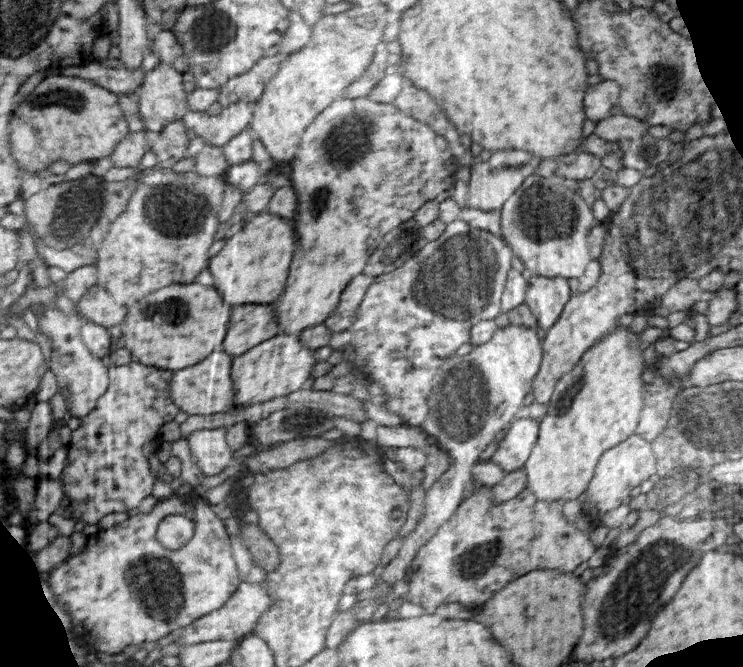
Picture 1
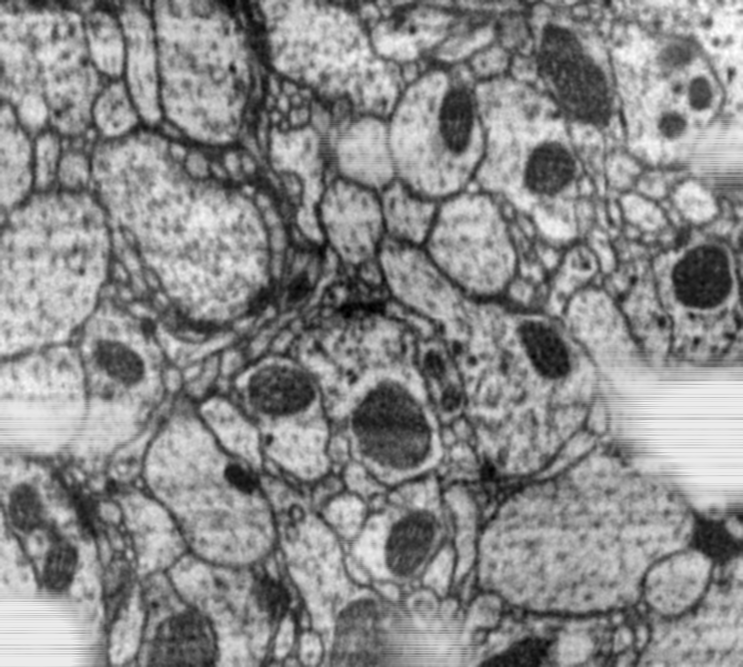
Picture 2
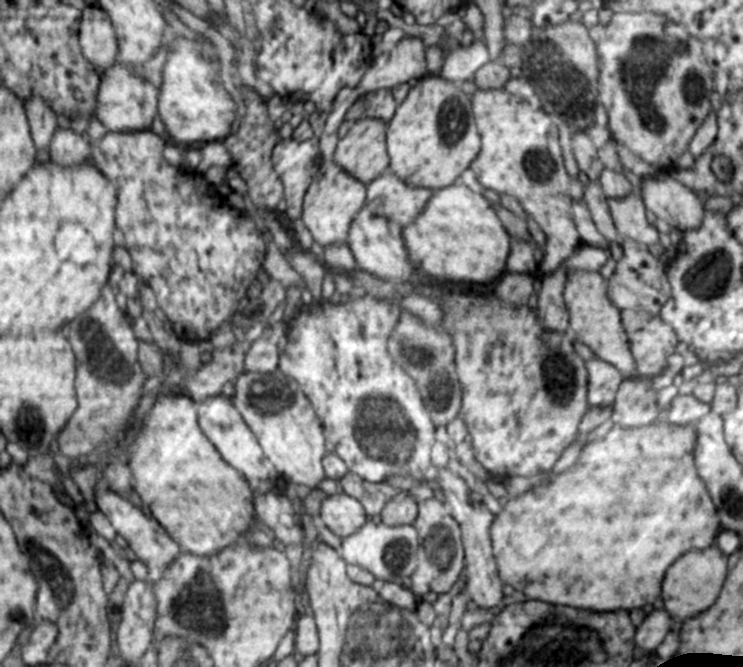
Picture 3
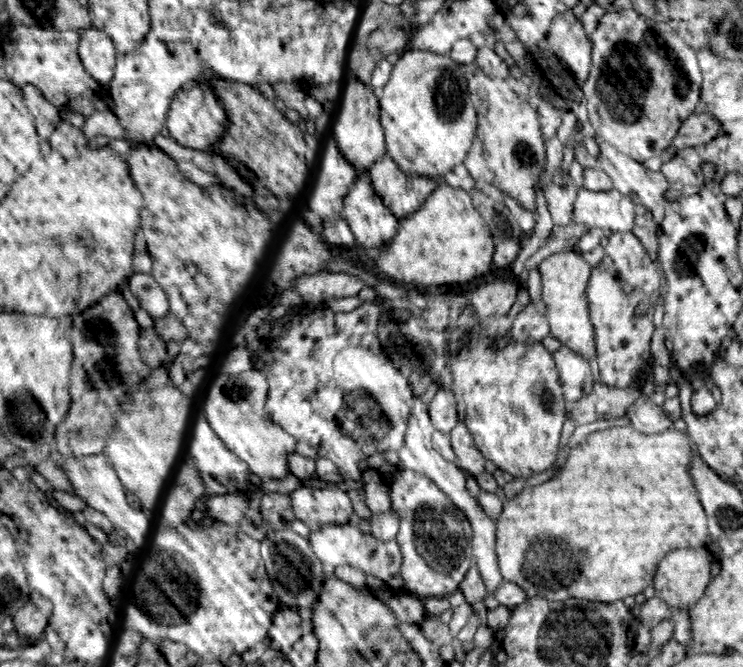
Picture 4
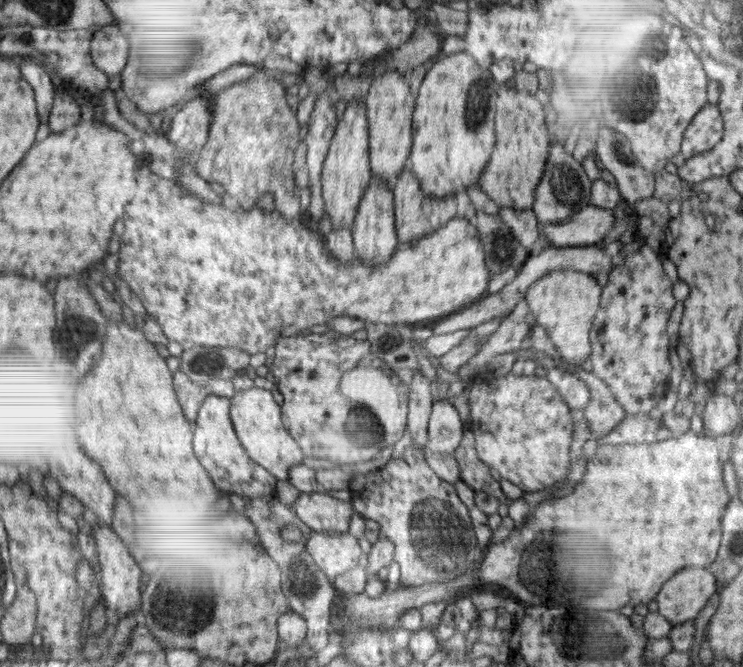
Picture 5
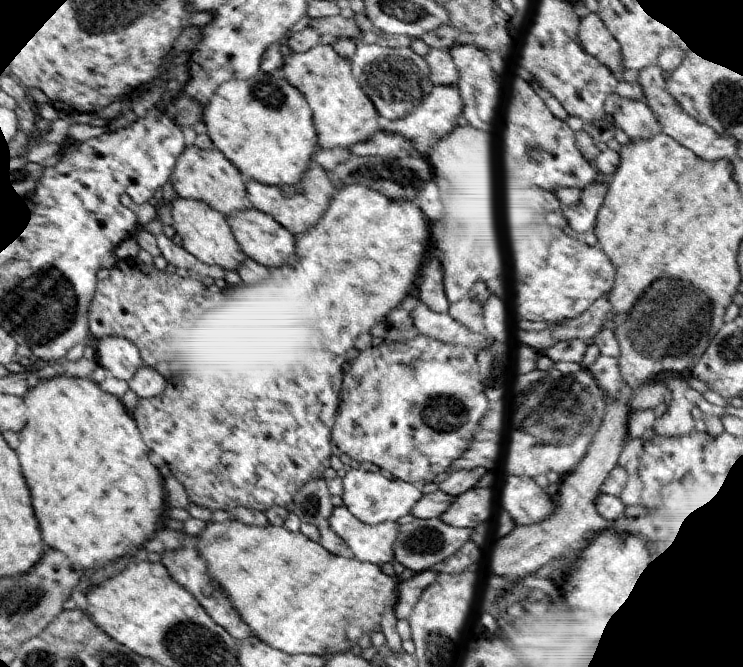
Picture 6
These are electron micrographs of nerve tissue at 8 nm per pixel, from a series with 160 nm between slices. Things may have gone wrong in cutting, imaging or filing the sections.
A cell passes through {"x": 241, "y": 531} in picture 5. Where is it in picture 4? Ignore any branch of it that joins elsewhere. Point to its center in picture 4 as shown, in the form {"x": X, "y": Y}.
{"x": 230, "y": 508}

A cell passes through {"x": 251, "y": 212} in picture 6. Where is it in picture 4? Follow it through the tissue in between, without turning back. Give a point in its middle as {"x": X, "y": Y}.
{"x": 374, "y": 226}

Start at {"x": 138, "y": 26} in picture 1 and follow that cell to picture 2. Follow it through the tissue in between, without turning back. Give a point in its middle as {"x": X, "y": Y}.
{"x": 699, "y": 207}

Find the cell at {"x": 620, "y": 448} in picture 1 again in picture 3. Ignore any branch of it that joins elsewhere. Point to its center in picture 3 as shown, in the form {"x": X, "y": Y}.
{"x": 151, "y": 543}

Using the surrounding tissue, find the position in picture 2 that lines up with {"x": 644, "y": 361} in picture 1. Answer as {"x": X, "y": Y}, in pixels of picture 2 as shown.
{"x": 267, "y": 592}

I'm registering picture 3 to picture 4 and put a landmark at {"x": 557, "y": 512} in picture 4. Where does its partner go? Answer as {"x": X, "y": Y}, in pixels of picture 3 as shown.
{"x": 564, "y": 515}

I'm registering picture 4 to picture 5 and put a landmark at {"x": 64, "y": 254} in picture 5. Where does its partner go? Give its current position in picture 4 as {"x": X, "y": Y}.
{"x": 81, "y": 271}

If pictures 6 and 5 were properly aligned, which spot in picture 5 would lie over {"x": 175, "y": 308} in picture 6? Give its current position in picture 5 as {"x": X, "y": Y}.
{"x": 262, "y": 167}

